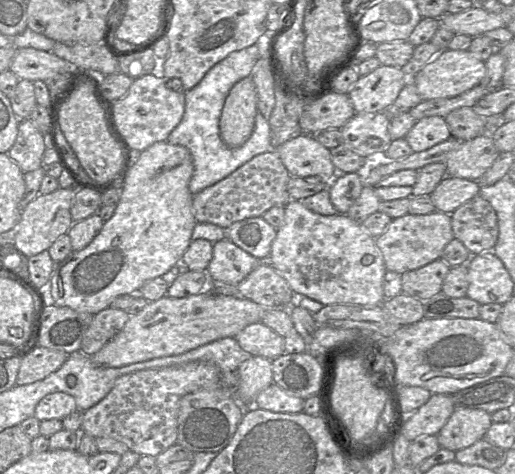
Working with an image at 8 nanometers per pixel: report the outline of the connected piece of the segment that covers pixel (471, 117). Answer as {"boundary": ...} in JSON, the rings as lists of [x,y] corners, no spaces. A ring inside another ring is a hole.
{"boundary":[[[471,107],[451,111],[445,121],[451,136],[459,140],[471,140],[488,132],[488,120],[475,113]]]}

